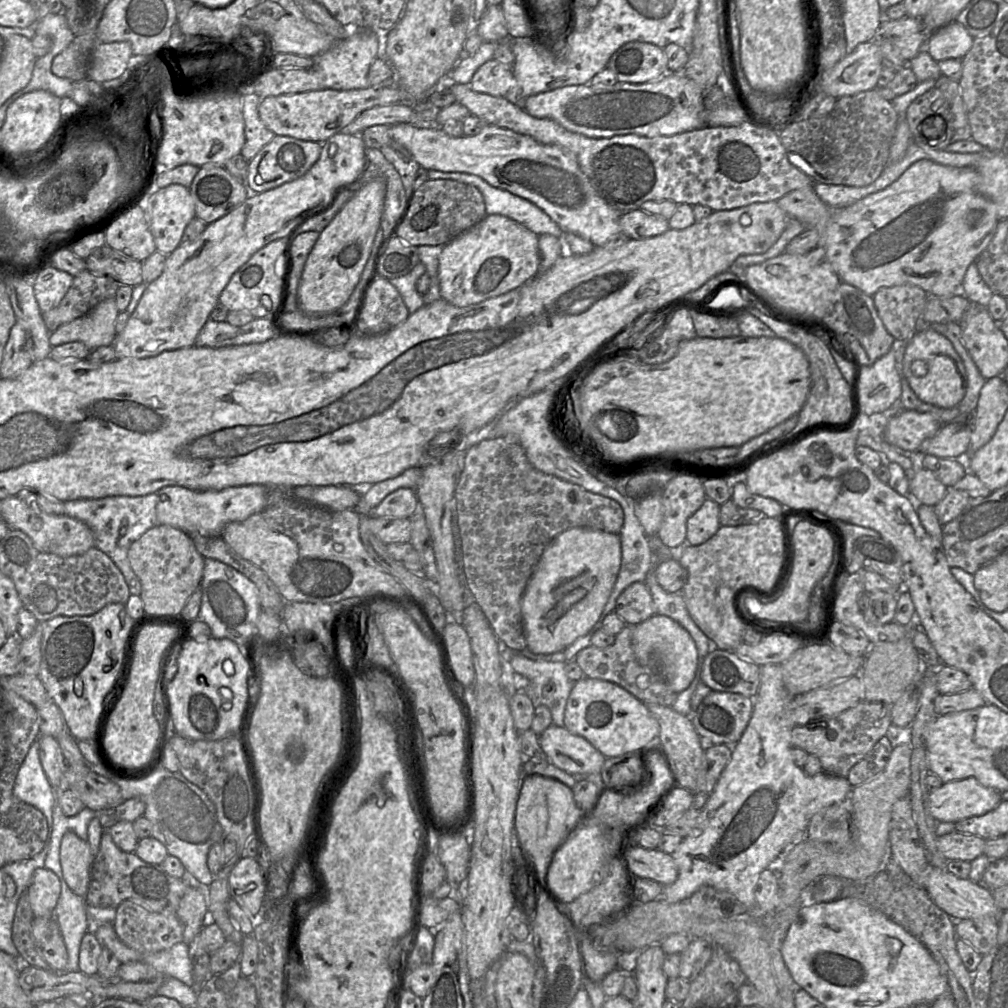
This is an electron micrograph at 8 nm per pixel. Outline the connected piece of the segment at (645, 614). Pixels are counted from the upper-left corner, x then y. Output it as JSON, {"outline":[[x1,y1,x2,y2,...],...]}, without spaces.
{"outline":[[634,582,617,598,614,611,627,625,636,626,655,614,651,592,645,582]]}

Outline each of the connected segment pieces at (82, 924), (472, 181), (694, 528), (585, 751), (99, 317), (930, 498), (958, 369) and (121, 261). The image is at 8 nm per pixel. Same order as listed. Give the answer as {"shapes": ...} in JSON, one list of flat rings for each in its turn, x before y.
{"shapes":[[[63,876,61,893,54,910,68,953,68,962,63,972,79,971,79,952,84,935,91,929,87,917,85,897,76,895,67,885]],[[428,170,428,179,451,179,476,187,482,194,486,215,500,214,524,225,537,235,562,237,563,230,549,215,532,202,494,187,477,175,464,172]],[[706,498,702,506,688,518,686,524,686,541,693,546,710,539,720,528,720,506]],[[554,724,539,735,539,743,549,762,571,775,600,773,606,760,587,739]],[[115,297,98,303,85,315,59,326,50,334,50,345,82,342,91,351,113,345,116,338,115,321,119,310]],[[919,469,910,475,910,497,918,505,934,507,943,499,947,487,927,469]],[[922,326,906,342,903,375,921,401,940,408,957,406,965,395,967,376,961,358,951,342,930,326]],[[104,245,86,259,86,270,110,277,120,285,134,287,143,282,142,263]]]}

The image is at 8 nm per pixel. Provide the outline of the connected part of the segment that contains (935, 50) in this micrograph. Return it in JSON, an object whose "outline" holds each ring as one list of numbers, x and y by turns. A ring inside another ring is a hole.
{"outline":[[954,21,933,32,925,44,931,57,939,62,945,59,962,59,973,45,974,38]]}

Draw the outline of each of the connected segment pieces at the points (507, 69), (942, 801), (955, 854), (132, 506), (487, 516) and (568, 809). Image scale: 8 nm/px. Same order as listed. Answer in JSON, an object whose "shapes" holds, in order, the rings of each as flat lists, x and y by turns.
{"shapes":[[[490,59,476,70,469,85,474,91,505,97,515,84,513,66]],[[970,777,929,791,927,809,938,822,956,823,993,810,1002,801,1001,794]],[[957,831,937,837,938,850,944,861,968,861,984,854,985,840]],[[158,494,144,496,109,496,100,499,76,499,65,501,65,512,69,517,78,519,89,526,95,537,95,547,108,555,122,572,130,594,140,596,141,582,132,570,128,551,133,542,146,531,156,526,156,506]],[[516,437,482,439,469,448,454,497,461,537,463,570,469,589,498,640,513,650,527,648,521,597,549,542,563,531,575,527,619,534,624,522,622,507,615,500,591,493,579,485,537,470,529,462]],[[541,775,523,776,516,805,515,839,536,880,546,883,553,855,577,826,581,811,575,802,572,789,564,783]]]}

